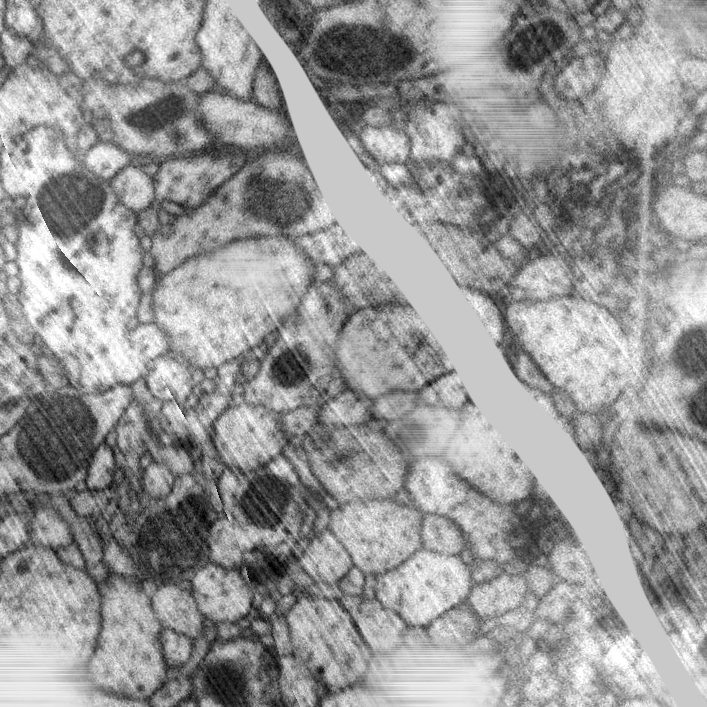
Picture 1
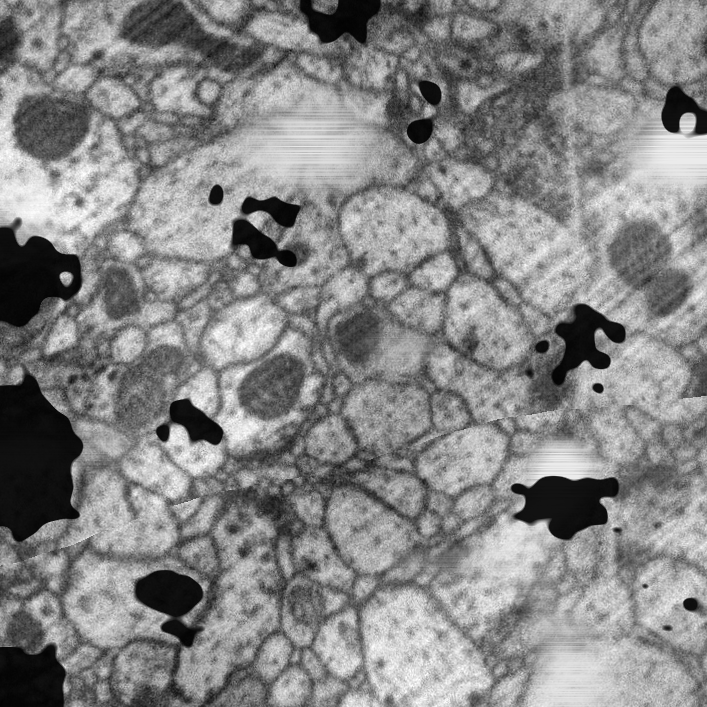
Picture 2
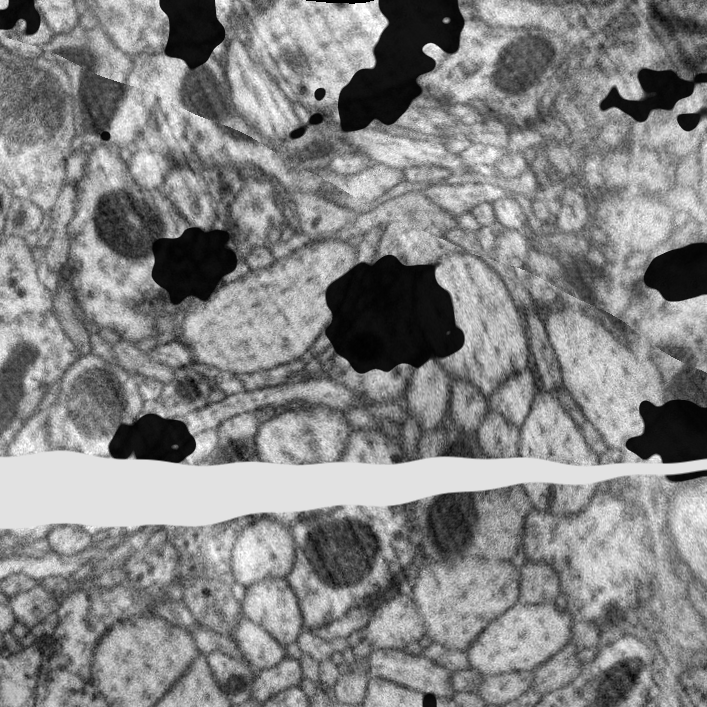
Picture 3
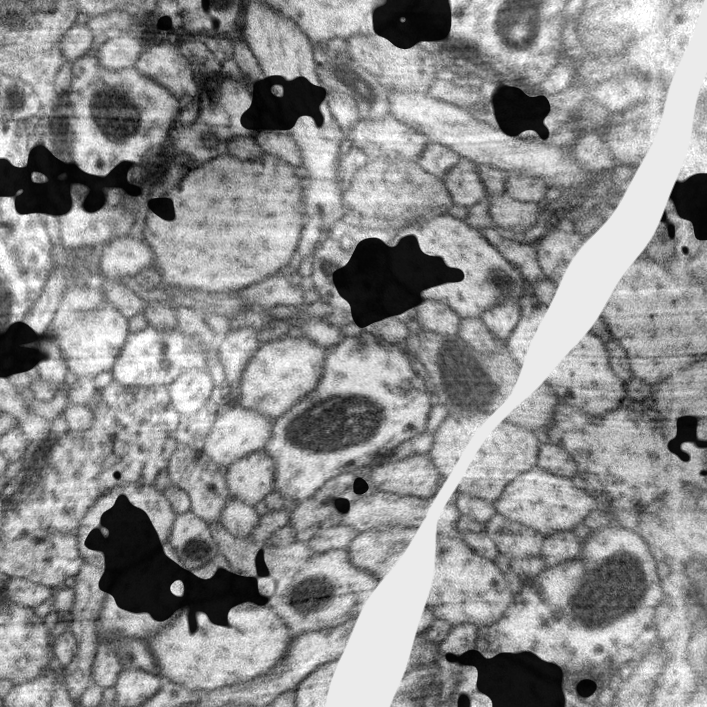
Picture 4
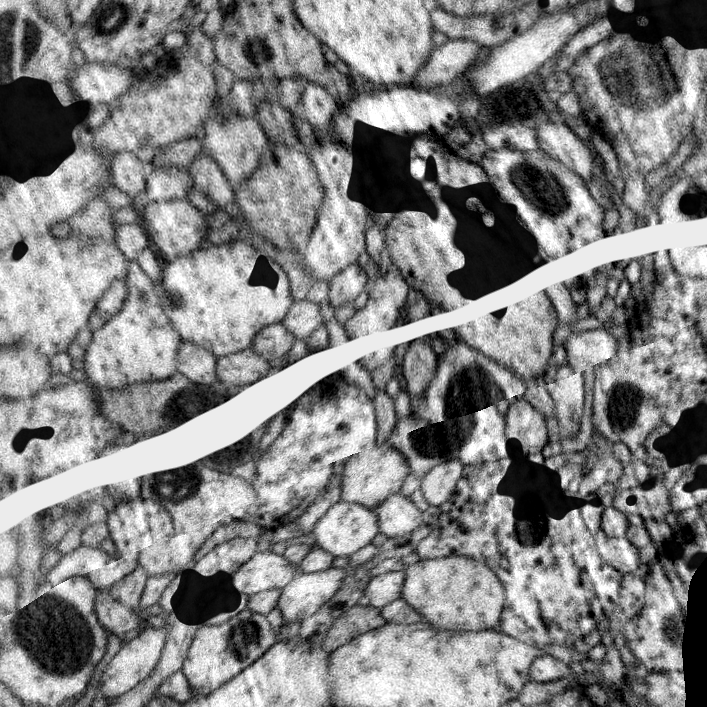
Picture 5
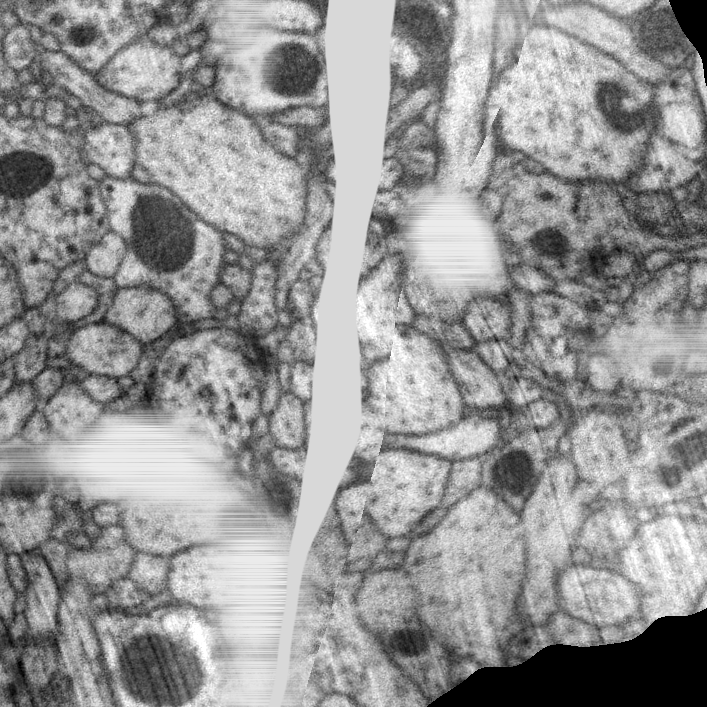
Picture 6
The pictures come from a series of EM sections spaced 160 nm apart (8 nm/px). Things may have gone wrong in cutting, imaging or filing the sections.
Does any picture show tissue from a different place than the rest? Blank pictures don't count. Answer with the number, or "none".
none

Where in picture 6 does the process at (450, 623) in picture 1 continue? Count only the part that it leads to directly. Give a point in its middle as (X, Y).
(148, 573)

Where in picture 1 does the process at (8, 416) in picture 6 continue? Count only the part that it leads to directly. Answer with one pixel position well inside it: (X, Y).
(177, 609)

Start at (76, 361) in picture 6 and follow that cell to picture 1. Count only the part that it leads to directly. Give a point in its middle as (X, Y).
(223, 596)

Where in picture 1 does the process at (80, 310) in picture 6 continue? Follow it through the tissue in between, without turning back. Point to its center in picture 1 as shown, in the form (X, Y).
(226, 542)

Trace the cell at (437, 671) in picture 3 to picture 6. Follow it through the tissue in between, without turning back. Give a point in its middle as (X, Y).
(69, 413)

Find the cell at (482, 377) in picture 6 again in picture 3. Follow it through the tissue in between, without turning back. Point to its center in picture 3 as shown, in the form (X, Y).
(505, 246)

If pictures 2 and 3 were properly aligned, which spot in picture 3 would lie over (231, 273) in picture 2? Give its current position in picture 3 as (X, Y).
(299, 371)

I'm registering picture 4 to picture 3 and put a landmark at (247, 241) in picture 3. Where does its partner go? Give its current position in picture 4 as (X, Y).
(219, 114)

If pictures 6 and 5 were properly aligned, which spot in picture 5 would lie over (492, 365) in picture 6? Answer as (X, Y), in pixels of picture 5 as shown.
(198, 203)

